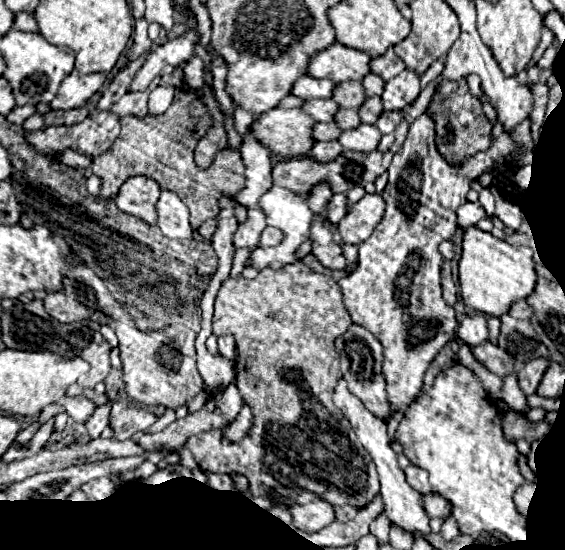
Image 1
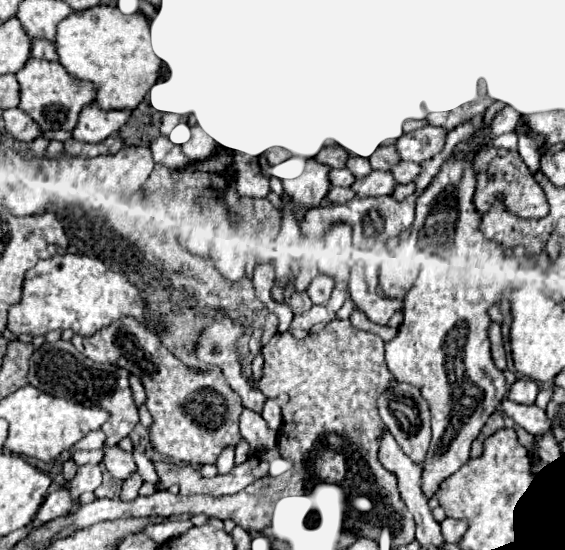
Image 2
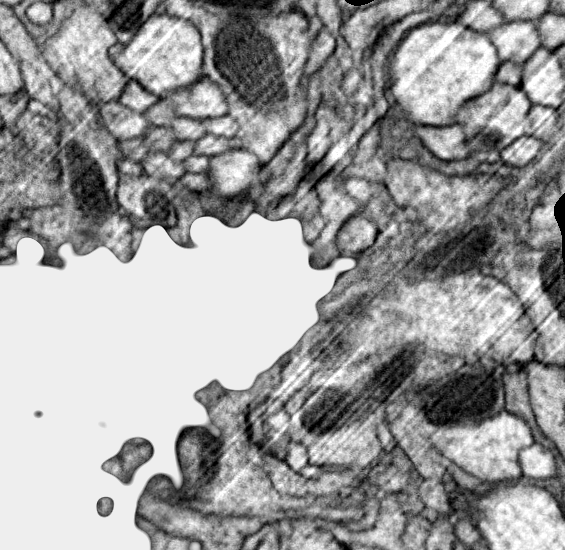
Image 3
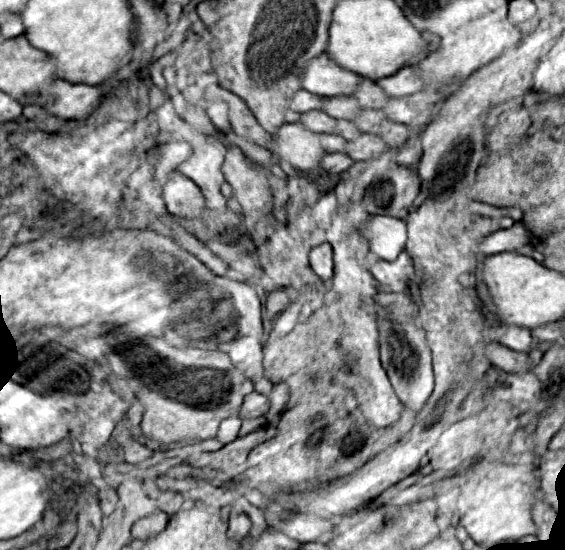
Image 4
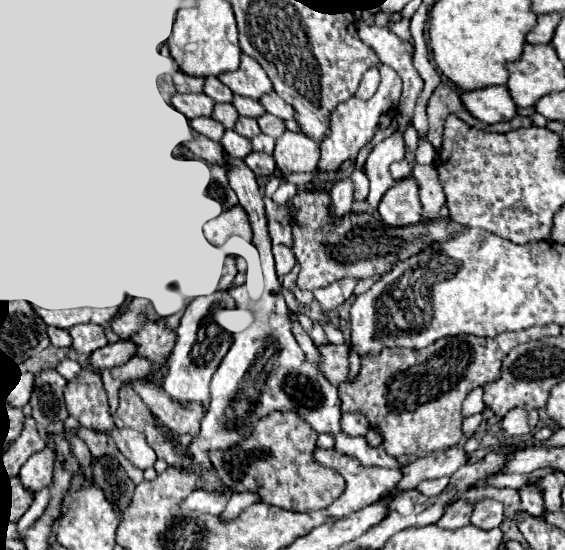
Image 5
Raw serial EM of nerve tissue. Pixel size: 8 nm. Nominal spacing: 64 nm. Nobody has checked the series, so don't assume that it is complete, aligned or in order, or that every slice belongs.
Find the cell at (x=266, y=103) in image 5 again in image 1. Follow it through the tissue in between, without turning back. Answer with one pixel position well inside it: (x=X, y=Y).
(x=311, y=88)

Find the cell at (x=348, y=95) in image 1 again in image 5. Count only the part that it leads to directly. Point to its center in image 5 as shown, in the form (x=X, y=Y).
(x=248, y=108)

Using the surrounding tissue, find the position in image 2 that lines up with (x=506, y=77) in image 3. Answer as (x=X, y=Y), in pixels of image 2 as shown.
(x=43, y=51)

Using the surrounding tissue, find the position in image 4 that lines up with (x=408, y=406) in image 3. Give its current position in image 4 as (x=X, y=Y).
(x=109, y=378)

